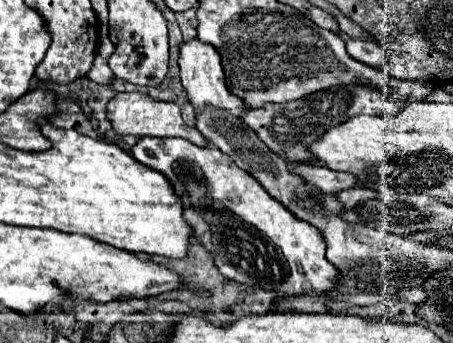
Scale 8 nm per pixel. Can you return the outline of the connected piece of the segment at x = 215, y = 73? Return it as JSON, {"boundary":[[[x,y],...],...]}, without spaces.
{"boundary":[[[198,38],[192,40],[184,40],[180,44],[180,56],[178,56],[178,66],[180,66],[180,78],[182,78],[182,86],[188,92],[190,104],[198,110],[204,106],[222,106],[226,110],[230,110],[232,114],[242,114],[242,102],[238,102],[238,98],[234,98],[234,94],[230,94],[226,90],[226,82],[224,82],[224,72],[222,72],[222,64],[220,64],[220,54],[216,52],[216,48],[212,44],[206,44]]]}

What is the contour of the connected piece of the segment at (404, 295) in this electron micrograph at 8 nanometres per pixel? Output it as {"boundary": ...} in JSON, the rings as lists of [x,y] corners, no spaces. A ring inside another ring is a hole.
{"boundary":[[[414,287],[400,291],[400,298],[414,304],[424,302],[427,297],[428,294],[422,287]]]}

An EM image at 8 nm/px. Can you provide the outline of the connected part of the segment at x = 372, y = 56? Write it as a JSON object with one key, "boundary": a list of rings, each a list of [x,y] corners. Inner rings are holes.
{"boundary":[[[348,38],[346,40],[346,50],[348,54],[366,64],[366,66],[372,66],[372,68],[382,68],[386,64],[386,54],[384,50],[376,44],[376,42],[368,42],[368,40],[354,40],[354,38]]]}

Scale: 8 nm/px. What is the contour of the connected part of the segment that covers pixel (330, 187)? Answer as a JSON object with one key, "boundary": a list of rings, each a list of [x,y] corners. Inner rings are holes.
{"boundary":[[[292,166],[306,182],[316,184],[324,192],[342,192],[356,186],[356,176],[346,172],[336,172],[326,166]]]}

